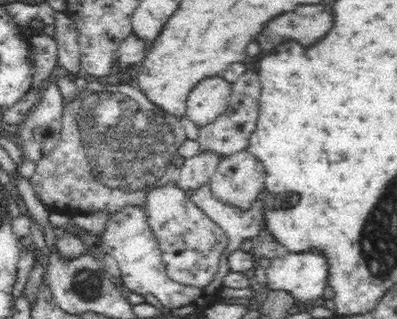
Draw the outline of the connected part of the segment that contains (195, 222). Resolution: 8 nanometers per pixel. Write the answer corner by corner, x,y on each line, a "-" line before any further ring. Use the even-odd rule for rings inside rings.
174,181
150,190
143,209
146,210
150,230
156,236
162,252
164,271
169,278
187,286
201,288
214,279
220,265
220,257
228,247
228,236
194,203
189,193
179,189

